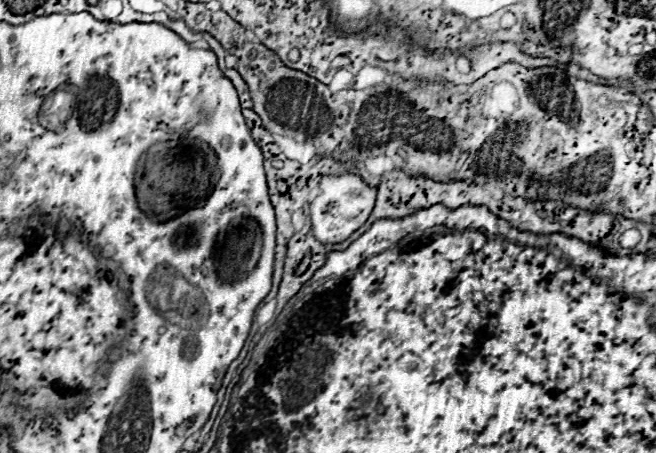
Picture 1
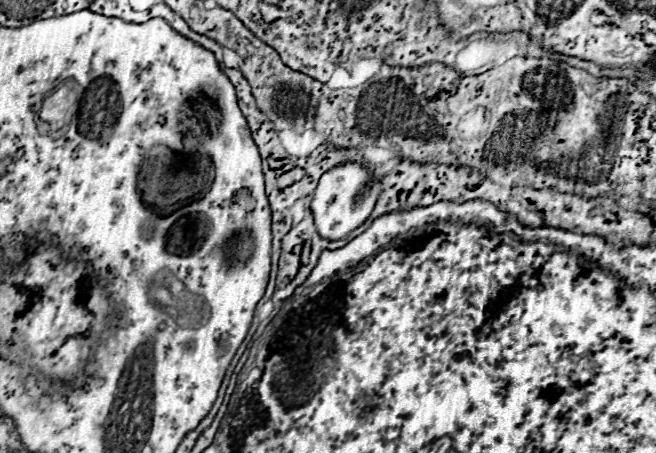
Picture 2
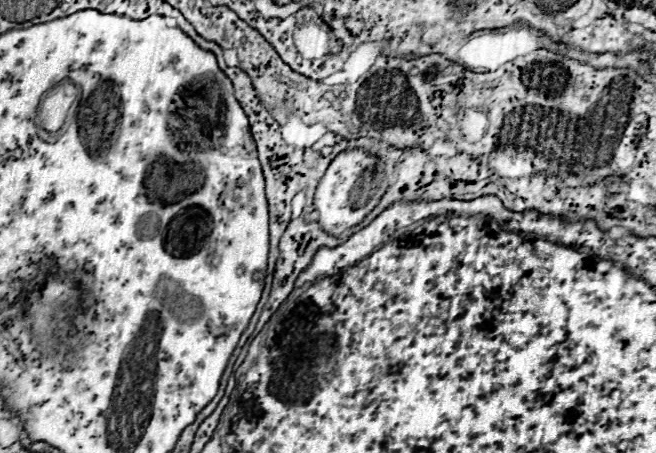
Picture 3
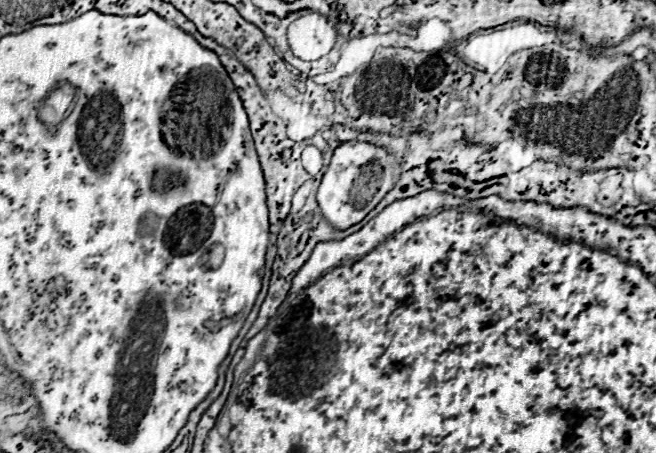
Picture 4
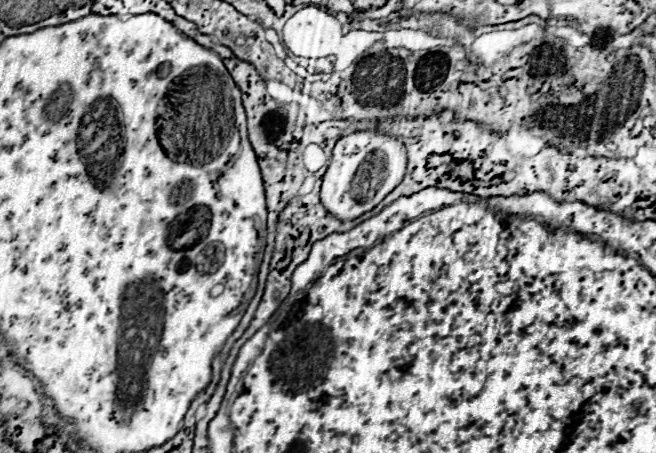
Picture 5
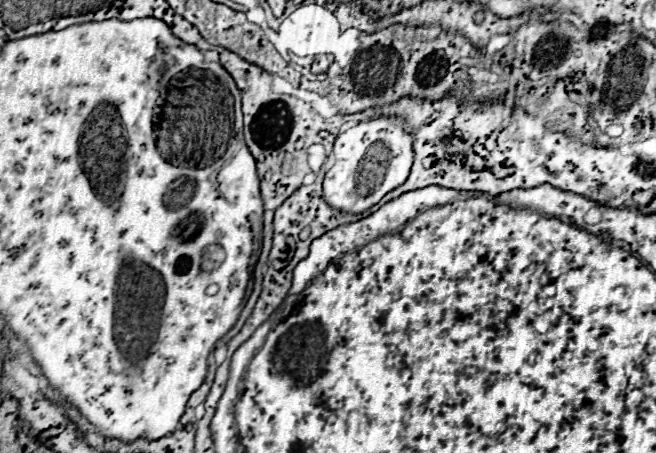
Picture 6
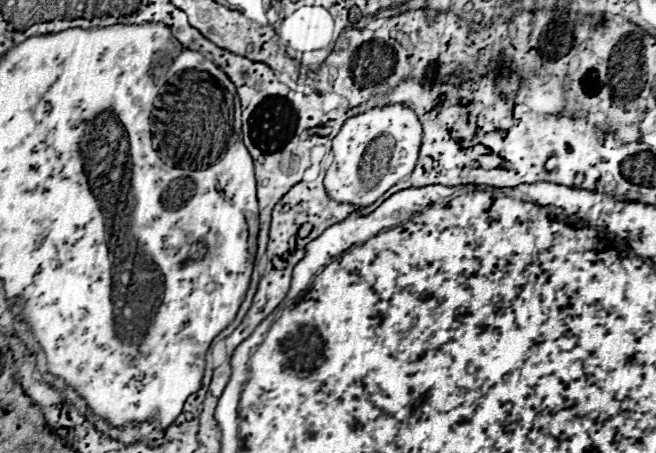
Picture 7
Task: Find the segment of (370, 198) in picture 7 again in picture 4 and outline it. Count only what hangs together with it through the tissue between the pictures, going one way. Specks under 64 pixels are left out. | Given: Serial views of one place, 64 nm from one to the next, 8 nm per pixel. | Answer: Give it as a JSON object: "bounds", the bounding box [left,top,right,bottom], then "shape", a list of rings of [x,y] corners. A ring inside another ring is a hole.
{"bounds":[316,142,392,230],"shape":[[[346,142],[334,150],[332,162],[324,172],[322,184],[316,194],[320,212],[324,212],[324,220],[328,220],[332,228],[346,230],[358,224],[392,190],[392,172],[384,172],[388,160],[390,154],[384,148],[378,148],[368,142]]]}

